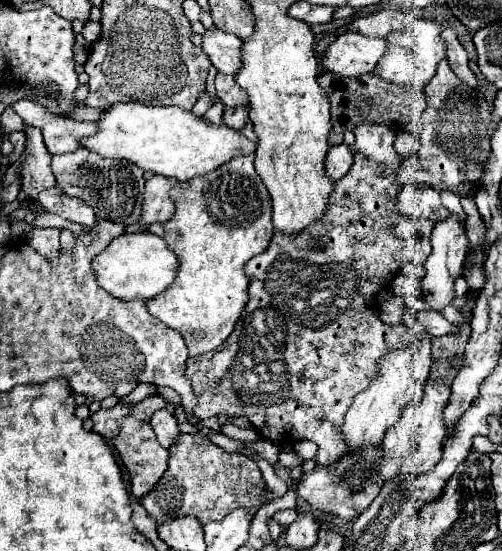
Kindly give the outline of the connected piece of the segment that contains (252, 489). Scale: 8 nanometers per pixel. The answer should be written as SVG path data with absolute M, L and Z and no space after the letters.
M181 433L169 447L169 469L155 485L151 493L141 499L141 505L157 521L165 523L179 515L195 515L203 525L209 521L221 521L231 509L245 507L255 511L255 495L263 489L263 475L259 467L241 453L227 453L213 445L203 435Z

